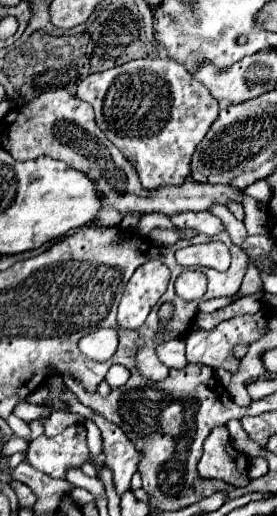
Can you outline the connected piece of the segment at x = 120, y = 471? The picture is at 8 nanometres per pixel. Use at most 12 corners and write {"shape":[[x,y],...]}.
{"shape":[[72,391],[60,397],[102,431],[104,465],[118,495],[130,489],[138,451],[114,423],[80,405]]}

